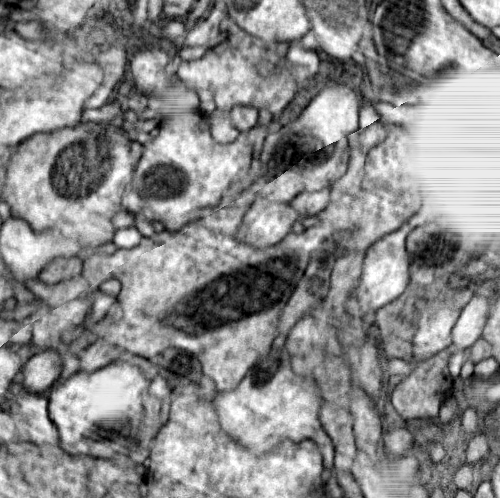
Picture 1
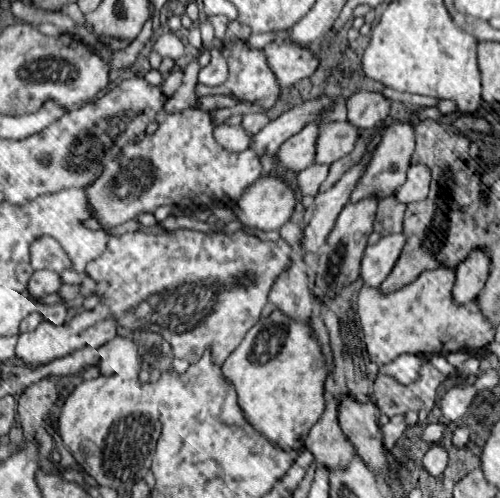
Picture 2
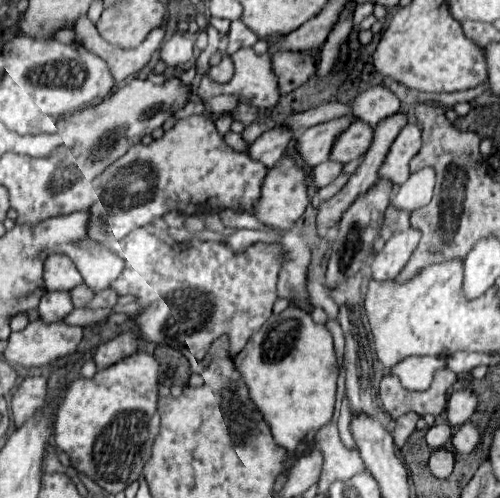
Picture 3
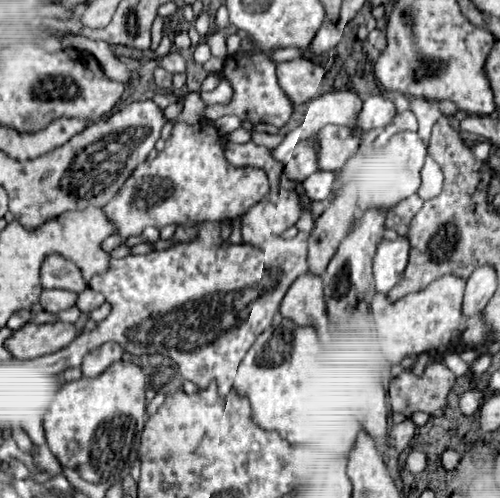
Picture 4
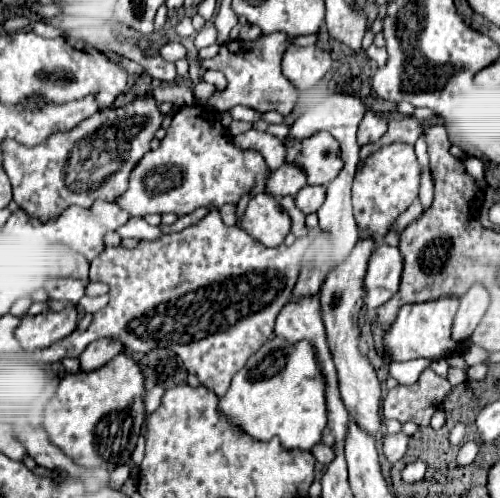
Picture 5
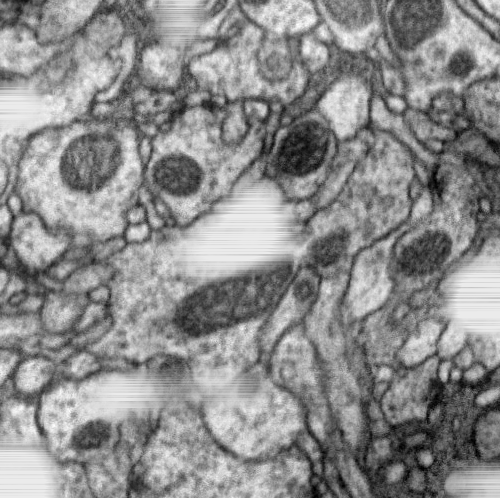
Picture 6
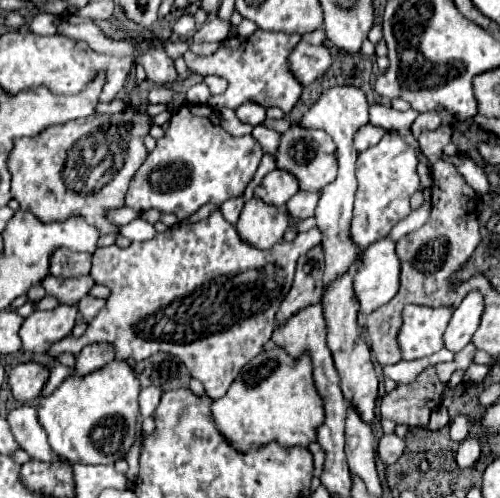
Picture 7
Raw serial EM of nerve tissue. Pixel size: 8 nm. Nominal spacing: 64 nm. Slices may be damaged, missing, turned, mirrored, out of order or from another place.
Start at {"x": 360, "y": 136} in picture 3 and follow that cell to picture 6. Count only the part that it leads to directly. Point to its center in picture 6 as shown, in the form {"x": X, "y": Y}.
{"x": 302, "y": 154}

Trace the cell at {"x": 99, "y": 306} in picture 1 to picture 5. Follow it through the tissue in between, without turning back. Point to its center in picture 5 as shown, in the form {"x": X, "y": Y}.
{"x": 91, "y": 305}

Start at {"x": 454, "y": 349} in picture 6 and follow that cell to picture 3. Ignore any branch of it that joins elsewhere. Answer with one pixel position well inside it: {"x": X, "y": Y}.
{"x": 483, "y": 265}

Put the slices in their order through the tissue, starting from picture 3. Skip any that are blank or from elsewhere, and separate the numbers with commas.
3, 2, 4, 5, 7, 1, 6

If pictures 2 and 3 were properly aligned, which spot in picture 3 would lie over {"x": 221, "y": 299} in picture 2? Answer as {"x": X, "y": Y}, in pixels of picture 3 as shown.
{"x": 228, "y": 300}

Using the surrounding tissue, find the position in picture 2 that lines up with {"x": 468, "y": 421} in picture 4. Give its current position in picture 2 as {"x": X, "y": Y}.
{"x": 453, "y": 421}

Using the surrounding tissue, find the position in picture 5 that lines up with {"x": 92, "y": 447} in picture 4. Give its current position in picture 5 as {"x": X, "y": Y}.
{"x": 95, "y": 437}

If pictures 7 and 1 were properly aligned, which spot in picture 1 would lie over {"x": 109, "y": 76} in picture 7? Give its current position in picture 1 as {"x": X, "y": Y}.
{"x": 98, "y": 82}

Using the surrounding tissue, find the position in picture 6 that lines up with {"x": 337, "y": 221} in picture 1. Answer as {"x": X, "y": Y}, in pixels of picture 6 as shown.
{"x": 326, "y": 227}

